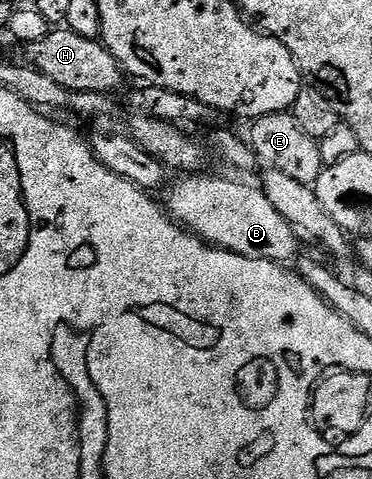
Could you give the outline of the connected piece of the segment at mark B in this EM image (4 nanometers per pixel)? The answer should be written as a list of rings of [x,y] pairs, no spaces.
[[[187,173],[175,184],[170,184],[171,192],[167,195],[165,207],[179,226],[187,228],[192,235],[204,239],[211,246],[232,251],[241,257],[286,264],[291,261],[287,259],[294,260],[300,254],[300,236],[295,234],[289,221],[273,209],[263,190],[238,183],[235,179],[218,179],[215,175],[203,174]]]

